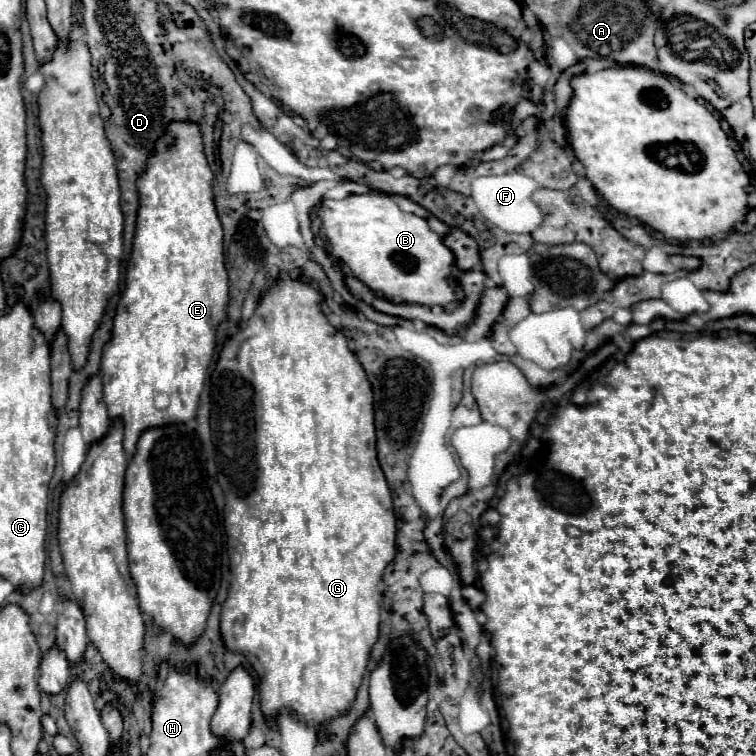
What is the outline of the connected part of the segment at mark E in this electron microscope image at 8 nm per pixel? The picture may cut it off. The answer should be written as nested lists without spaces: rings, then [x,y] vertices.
[[[175,121],[171,125],[171,137],[175,137],[175,145],[171,149],[159,149],[151,161],[147,161],[147,173],[139,177],[139,211],[137,211],[137,223],[135,223],[135,237],[133,237],[133,251],[129,257],[127,273],[125,273],[125,289],[121,293],[121,299],[117,303],[117,311],[113,317],[113,329],[111,329],[111,339],[107,341],[103,349],[103,359],[101,359],[101,379],[103,379],[103,401],[107,405],[107,411],[111,419],[121,417],[125,425],[125,439],[123,447],[127,455],[131,457],[135,451],[135,443],[141,435],[141,431],[165,423],[185,423],[195,417],[197,413],[197,403],[199,395],[203,389],[205,373],[207,367],[213,359],[213,349],[215,349],[215,329],[221,319],[225,319],[225,305],[227,305],[227,291],[229,291],[229,277],[225,269],[225,255],[223,255],[223,225],[217,215],[215,207],[215,195],[213,195],[213,173],[209,169],[205,151],[203,151],[203,137],[201,137],[201,125],[195,121]]]

